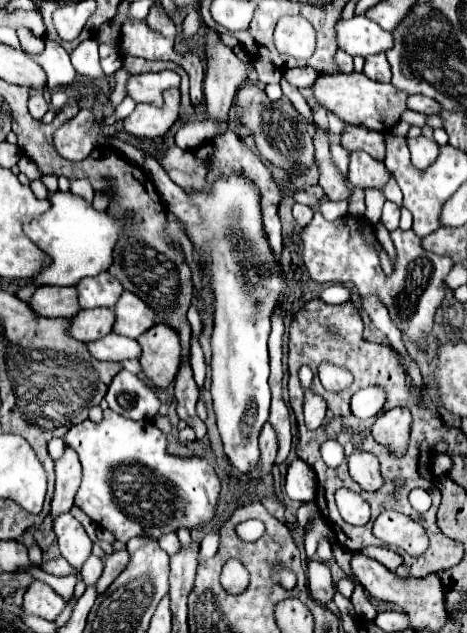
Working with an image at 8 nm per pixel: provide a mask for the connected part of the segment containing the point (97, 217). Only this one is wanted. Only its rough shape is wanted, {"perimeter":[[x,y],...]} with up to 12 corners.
{"perimeter":[[70,191],[26,225],[38,285],[108,271],[124,223]]}

